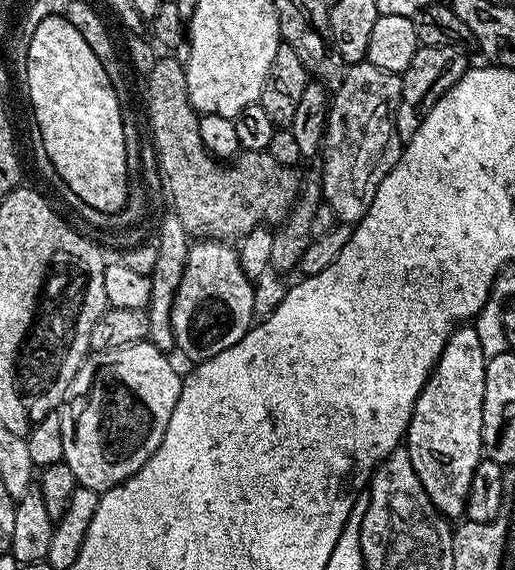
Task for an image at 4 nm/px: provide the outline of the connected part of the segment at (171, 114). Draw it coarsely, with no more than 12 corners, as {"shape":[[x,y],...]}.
{"shape":[[184,68],[148,70],[167,197],[196,240],[283,222],[297,171],[258,150],[209,153]]}

